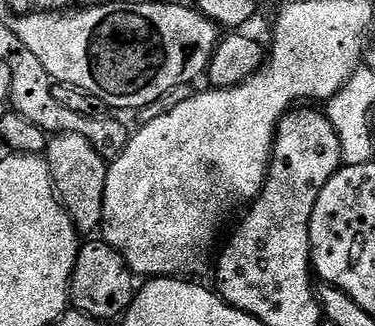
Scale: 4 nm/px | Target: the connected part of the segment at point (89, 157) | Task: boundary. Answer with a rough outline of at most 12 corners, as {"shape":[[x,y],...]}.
{"shape":[[77,133],[45,158],[75,228],[103,226],[108,160]]}

